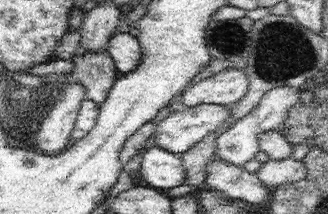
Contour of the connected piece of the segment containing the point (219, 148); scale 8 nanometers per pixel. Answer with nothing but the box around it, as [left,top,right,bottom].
[216,86,300,166]

